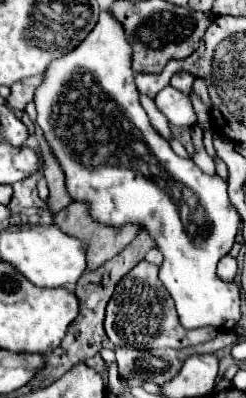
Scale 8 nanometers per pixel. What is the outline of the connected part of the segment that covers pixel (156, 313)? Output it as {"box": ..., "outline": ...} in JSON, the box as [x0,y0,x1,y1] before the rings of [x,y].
{"box":[105,260,217,350],"outline":[[[141,260],[135,268],[131,268],[115,286],[115,292],[107,304],[105,316],[105,334],[115,346],[135,348],[135,350],[151,350],[151,348],[185,348],[193,344],[207,342],[217,336],[215,328],[199,328],[187,330],[179,324],[177,312],[173,306],[173,298],[163,288],[157,278],[159,266]]]}

